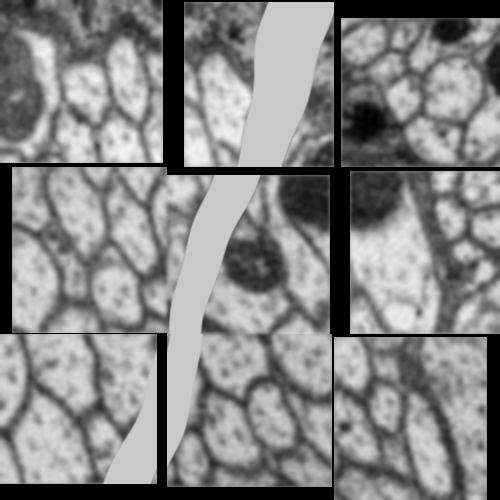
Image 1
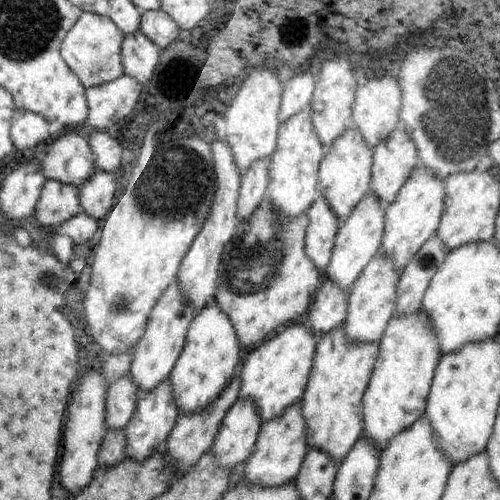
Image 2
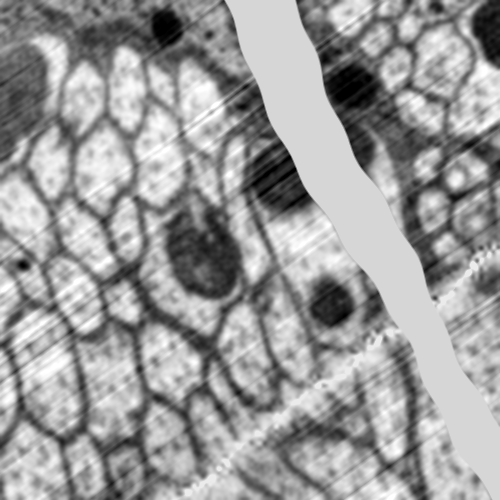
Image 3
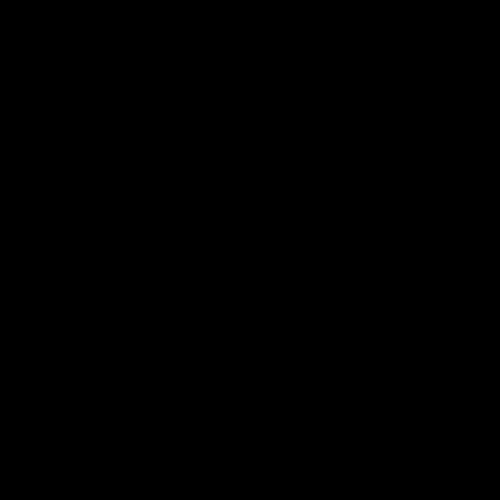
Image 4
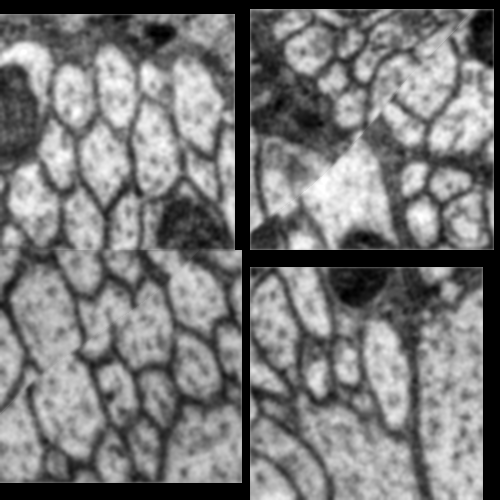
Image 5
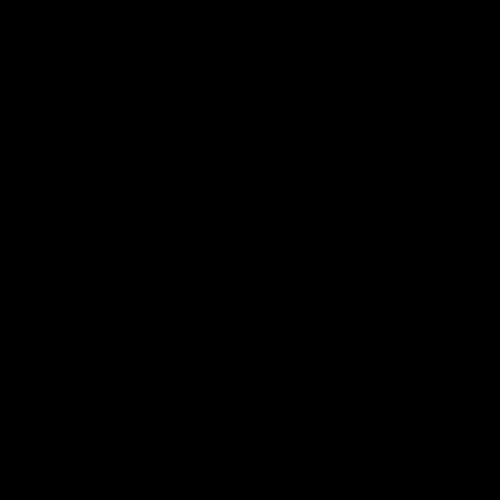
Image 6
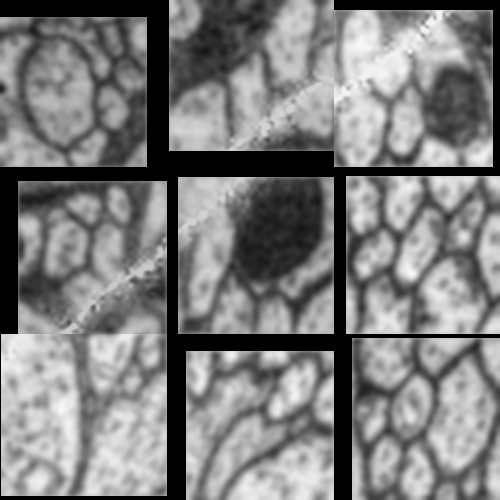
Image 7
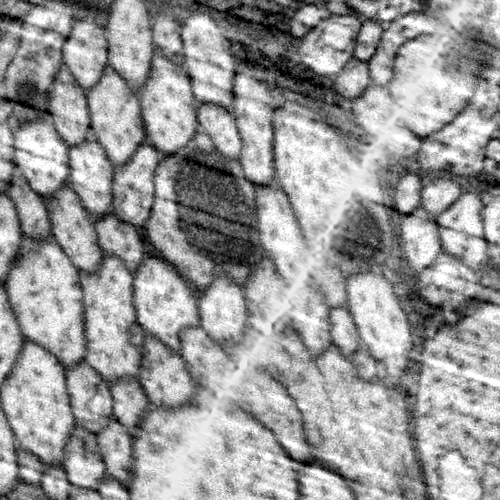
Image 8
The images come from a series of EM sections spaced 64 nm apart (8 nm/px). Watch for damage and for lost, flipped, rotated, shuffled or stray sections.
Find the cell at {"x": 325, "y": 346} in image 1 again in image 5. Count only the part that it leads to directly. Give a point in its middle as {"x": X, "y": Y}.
{"x": 274, "y": 326}

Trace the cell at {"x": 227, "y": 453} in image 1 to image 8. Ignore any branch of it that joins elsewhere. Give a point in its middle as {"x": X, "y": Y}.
{"x": 165, "y": 378}

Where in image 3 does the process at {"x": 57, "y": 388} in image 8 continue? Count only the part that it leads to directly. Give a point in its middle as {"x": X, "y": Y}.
{"x": 34, "y": 483}

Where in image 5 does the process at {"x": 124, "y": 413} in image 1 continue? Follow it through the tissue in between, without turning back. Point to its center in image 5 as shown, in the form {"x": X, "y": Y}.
{"x": 143, "y": 319}

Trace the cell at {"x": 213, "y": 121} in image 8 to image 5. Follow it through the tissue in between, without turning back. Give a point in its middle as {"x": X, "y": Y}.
{"x": 201, "y": 171}

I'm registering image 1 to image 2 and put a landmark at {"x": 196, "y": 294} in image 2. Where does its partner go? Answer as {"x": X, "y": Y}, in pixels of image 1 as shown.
{"x": 310, "y": 292}

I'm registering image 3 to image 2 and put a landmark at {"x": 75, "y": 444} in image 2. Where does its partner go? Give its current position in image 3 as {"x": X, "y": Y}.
{"x": 398, "y": 432}

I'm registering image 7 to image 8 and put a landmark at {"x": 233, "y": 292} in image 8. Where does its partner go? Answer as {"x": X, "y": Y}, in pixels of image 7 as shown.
{"x": 267, "y": 298}

